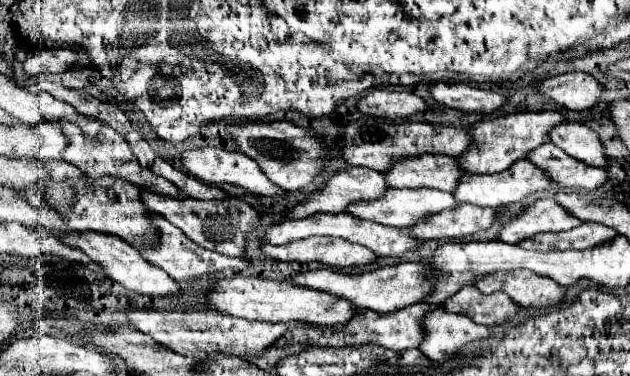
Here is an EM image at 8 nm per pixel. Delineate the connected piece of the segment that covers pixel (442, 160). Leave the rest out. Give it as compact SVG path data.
M421 155L397 161L387 171L389 187L397 189L439 189L453 193L457 183L465 179L467 171L453 157L445 155Z

